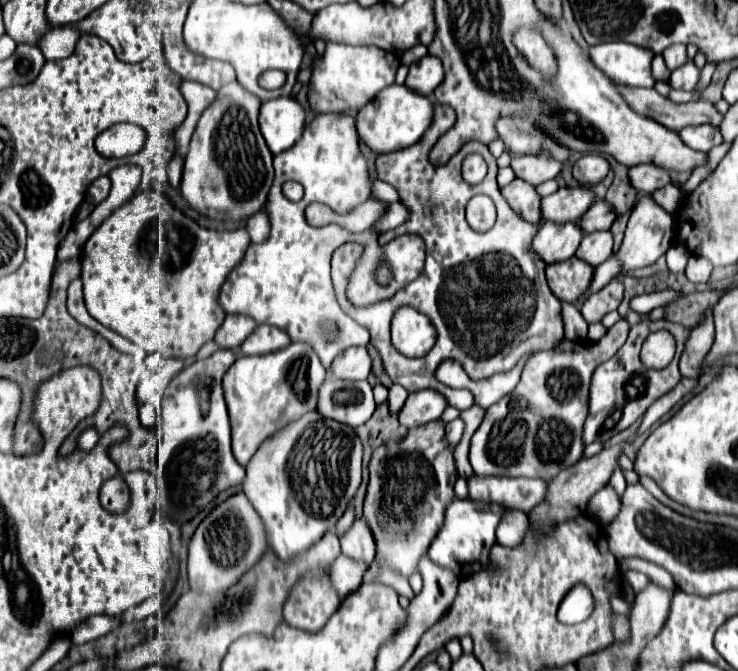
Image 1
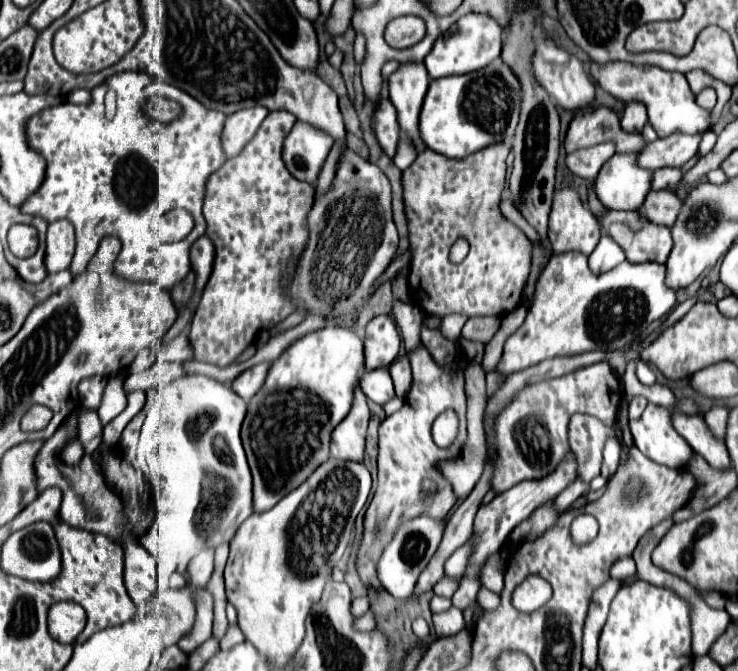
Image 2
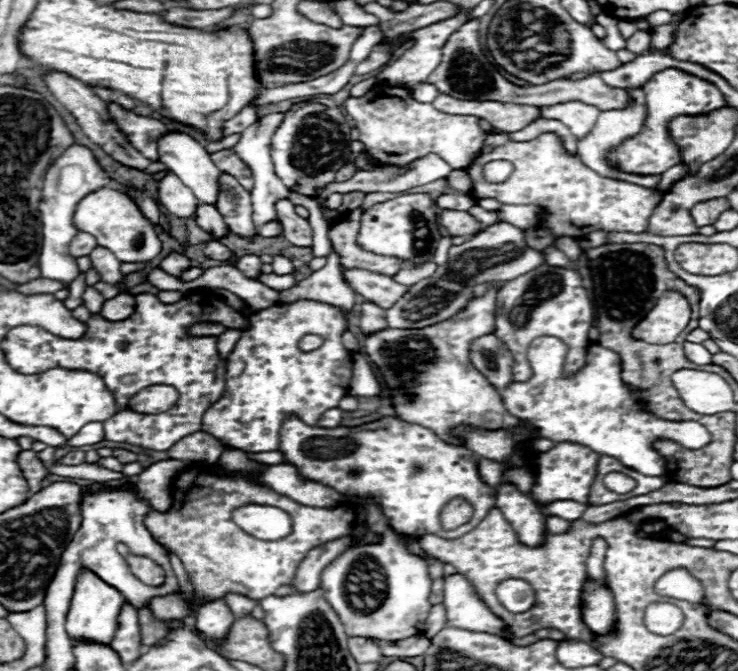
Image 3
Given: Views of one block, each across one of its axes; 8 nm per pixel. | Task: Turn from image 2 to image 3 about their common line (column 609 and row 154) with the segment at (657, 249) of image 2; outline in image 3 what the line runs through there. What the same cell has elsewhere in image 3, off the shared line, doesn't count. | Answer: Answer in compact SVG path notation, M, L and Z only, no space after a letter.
M220 150L220 152L210 154L210 158L212 158L212 162L218 166L220 172L228 172L230 176L236 176L238 182L240 182L246 190L252 188L252 184L254 184L252 172L250 172L250 168L248 168L234 152L230 152L230 150Z

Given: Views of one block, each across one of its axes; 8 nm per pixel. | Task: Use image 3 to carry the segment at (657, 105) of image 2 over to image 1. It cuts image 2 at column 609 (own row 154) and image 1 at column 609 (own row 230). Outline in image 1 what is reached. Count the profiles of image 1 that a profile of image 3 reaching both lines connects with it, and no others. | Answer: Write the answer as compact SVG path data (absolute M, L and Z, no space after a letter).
M606 42L590 46L590 60L616 84L652 88L650 62L654 54L628 42Z

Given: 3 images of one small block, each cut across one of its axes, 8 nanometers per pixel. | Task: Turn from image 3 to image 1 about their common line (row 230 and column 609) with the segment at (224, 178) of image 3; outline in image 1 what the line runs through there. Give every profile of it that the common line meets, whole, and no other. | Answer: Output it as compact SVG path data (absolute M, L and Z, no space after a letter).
M608 230L584 234L580 248L576 250L576 256L588 262L592 268L596 268L598 264L602 264L612 256L612 234Z

